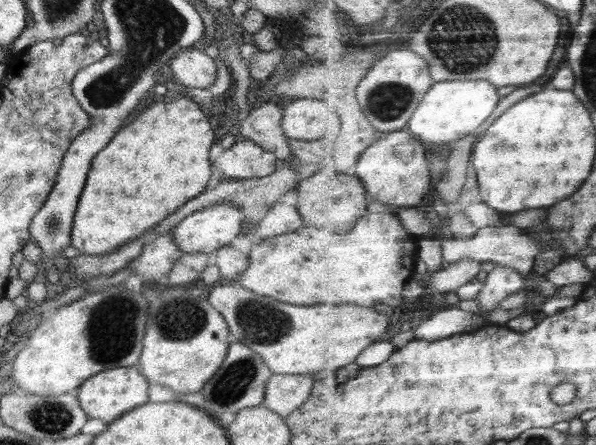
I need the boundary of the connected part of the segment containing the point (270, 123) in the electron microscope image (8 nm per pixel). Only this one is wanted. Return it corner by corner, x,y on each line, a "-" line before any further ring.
273,103
263,104
253,110
233,128
239,139
254,141
256,145
273,153
278,161
293,160
292,148
282,131
283,110

